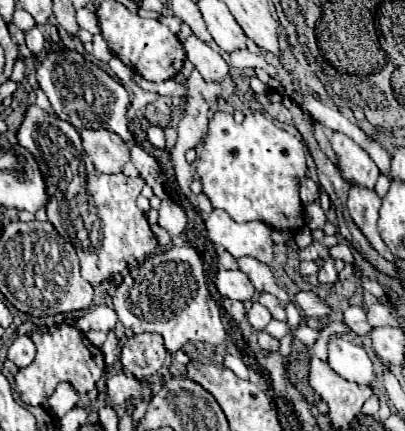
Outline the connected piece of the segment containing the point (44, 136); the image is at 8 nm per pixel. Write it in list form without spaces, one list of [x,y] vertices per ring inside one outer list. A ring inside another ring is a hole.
[[[36,104],[26,108],[24,120],[16,132],[18,144],[24,146],[40,164],[48,192],[46,214],[58,234],[70,240],[76,248],[82,278],[92,286],[108,280],[124,268],[136,268],[158,248],[158,242],[148,226],[146,214],[136,208],[136,198],[144,186],[142,178],[120,174],[100,174],[88,160],[78,130],[60,130],[60,118],[48,114]]]

